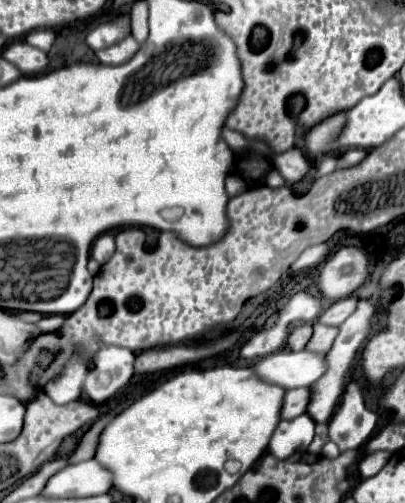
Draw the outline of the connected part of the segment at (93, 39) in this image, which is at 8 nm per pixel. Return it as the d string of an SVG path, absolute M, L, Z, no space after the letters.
M119 16L113 22L105 22L105 24L99 24L97 28L93 28L87 34L85 42L87 42L89 48L101 50L101 48L113 46L115 42L123 40L129 32L131 32L131 28L129 28L129 16Z

